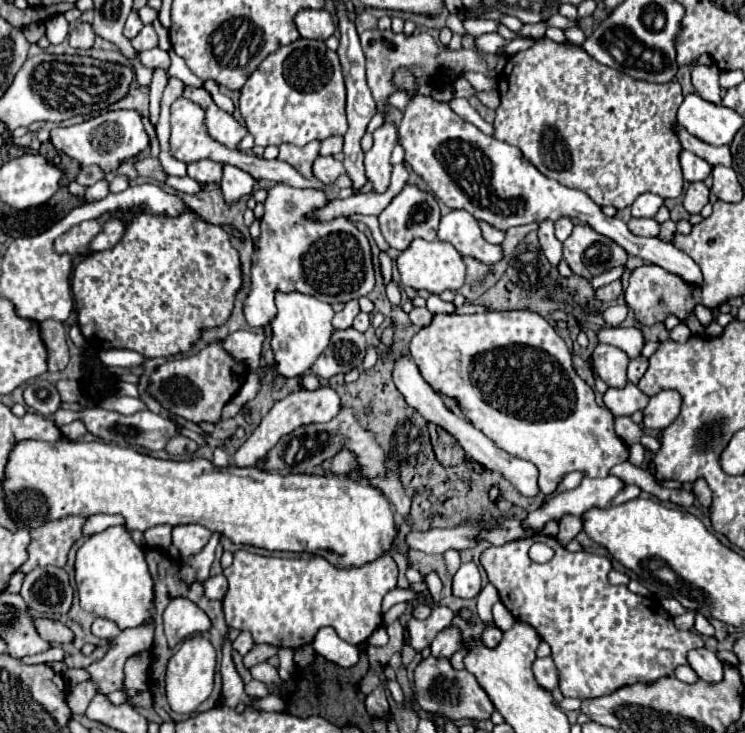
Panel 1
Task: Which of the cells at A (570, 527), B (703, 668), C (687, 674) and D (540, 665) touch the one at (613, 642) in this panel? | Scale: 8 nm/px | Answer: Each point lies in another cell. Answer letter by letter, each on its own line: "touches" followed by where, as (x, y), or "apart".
A: touches (559, 542)
B: touches (691, 650)
C: touches (679, 666)
D: touches (556, 670)

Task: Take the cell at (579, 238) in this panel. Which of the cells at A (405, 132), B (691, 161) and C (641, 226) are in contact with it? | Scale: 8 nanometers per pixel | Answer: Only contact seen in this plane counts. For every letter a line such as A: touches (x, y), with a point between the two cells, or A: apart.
A: touches (605, 236)
B: apart
C: apart

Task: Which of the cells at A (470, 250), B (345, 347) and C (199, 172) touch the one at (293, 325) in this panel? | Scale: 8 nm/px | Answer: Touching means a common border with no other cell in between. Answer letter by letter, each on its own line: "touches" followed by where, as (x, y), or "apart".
A: apart
B: touches (323, 350)
C: apart

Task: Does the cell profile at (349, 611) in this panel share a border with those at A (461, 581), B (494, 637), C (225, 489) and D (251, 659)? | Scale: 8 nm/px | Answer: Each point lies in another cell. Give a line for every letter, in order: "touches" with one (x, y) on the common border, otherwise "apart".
A: apart
B: apart
C: touches (349, 568)
D: touches (268, 644)

